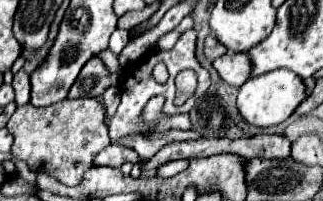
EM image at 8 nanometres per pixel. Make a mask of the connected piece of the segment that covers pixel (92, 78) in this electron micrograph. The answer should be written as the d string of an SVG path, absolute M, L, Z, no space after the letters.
M95 56L91 58L83 70L79 72L77 80L73 82L71 90L69 90L69 100L75 100L75 98L91 98L91 96L101 96L105 92L105 88L109 86L117 86L121 80L121 70L111 74L103 62Z

